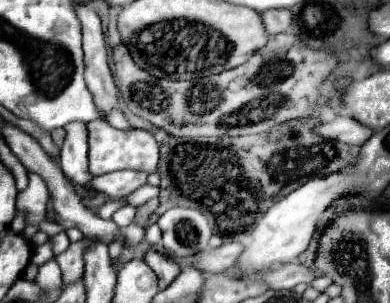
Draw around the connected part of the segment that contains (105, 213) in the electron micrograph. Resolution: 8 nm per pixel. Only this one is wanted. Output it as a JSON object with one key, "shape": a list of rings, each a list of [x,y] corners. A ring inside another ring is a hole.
{"shape":[[[114,201],[114,202],[106,202],[102,206],[96,209],[96,215],[103,219],[111,219],[112,215],[122,207],[122,202]]]}

